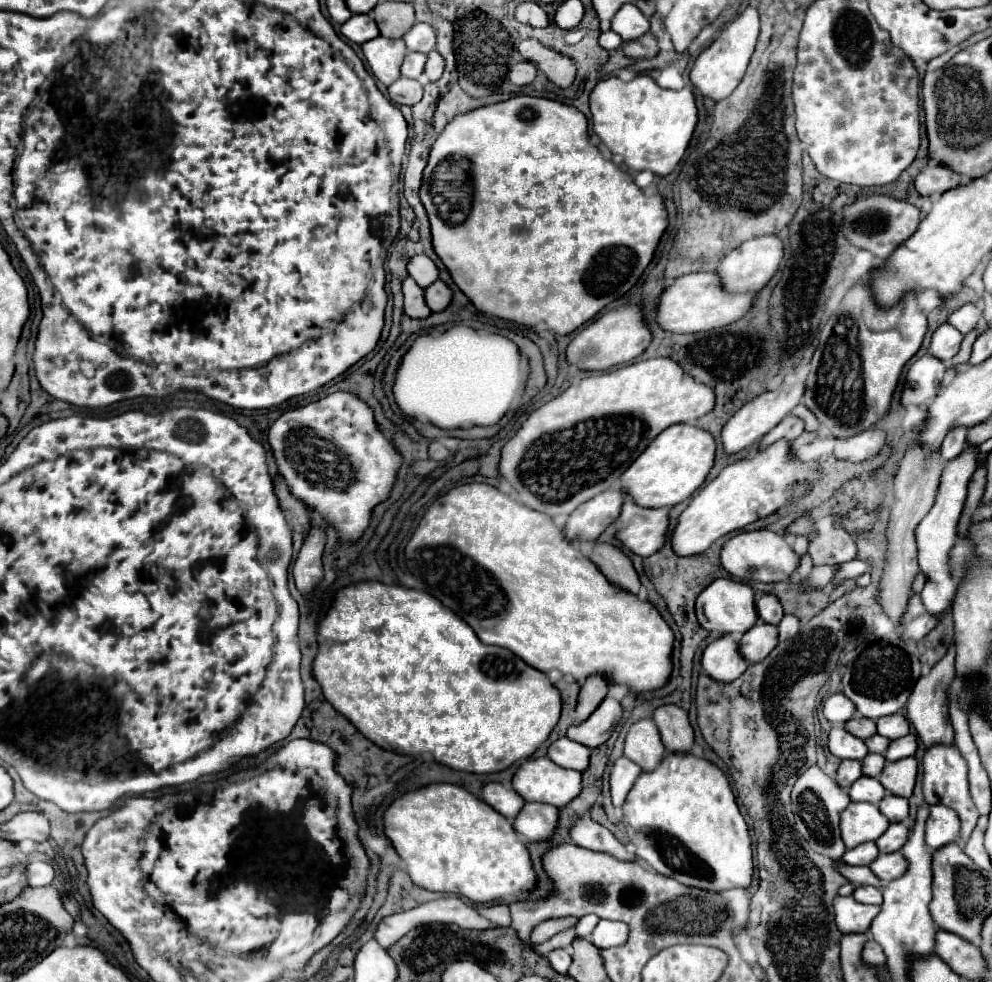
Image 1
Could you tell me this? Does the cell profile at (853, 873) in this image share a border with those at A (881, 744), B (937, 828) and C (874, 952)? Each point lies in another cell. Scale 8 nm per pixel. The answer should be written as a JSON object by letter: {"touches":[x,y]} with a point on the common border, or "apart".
{"A":"apart","B":"apart","C":"apart"}

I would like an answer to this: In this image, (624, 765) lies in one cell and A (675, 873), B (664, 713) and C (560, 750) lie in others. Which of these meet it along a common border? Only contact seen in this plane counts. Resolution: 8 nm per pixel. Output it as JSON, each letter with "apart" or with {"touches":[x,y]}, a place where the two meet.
{"A":{"touches":[631,788]},"B":"apart","C":"apart"}

